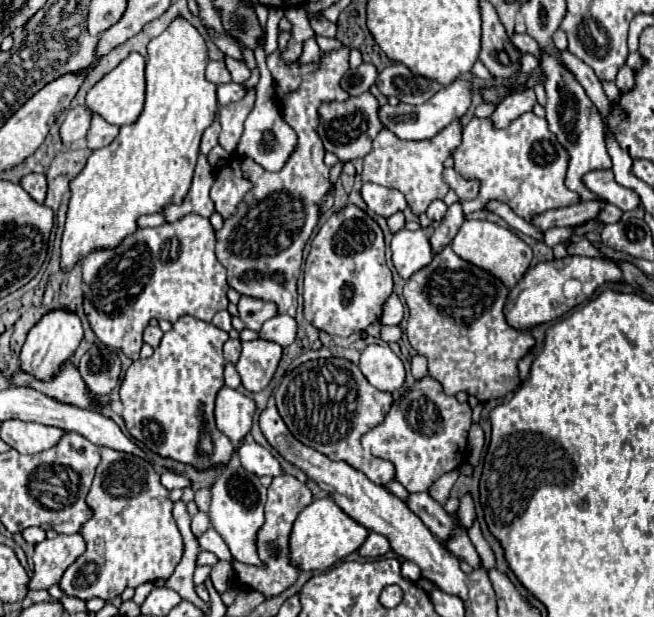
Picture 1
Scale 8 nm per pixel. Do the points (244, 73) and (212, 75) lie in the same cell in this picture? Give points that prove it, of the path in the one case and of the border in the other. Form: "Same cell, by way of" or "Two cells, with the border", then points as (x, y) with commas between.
Two cells, with the border (223, 60), (226, 64), (226, 67), (228, 68), (228, 71), (230, 72), (231, 82)

